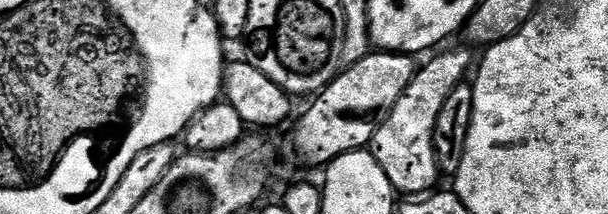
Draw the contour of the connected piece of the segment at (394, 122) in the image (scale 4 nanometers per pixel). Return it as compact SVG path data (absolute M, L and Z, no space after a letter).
M450 50L447 54L435 53L426 67L419 69L408 84L404 96L396 100L389 116L378 125L368 150L380 168L384 170L395 191L402 196L422 196L433 191L440 179L438 161L434 151L436 116L444 108L444 100L452 96L457 86L463 85L466 69L470 66L470 54L466 50Z

